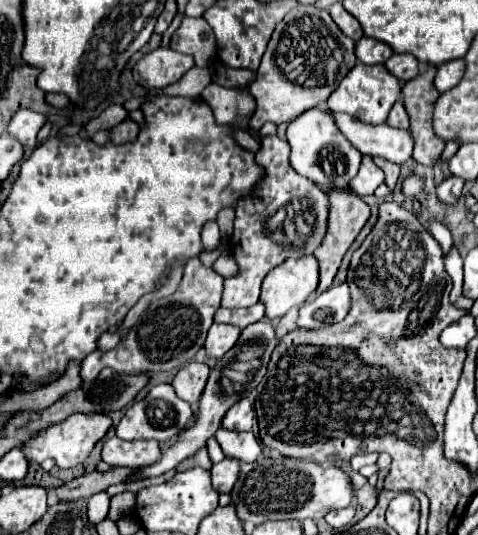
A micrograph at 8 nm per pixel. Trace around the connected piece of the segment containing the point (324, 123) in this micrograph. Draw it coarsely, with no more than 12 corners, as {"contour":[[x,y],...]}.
{"contour":[[326,110],[292,120],[292,168],[346,190],[362,162]]}

